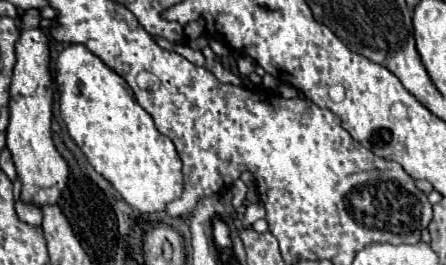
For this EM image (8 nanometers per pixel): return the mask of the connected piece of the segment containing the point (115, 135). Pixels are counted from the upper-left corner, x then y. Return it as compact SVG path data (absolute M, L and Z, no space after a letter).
M83 44L67 46L57 56L55 68L57 68L55 80L59 84L61 118L67 124L69 136L87 156L93 170L101 174L105 180L109 180L113 188L123 196L123 200L129 206L133 206L133 209L141 210L141 213L149 214L165 210L165 204L177 200L183 192L183 174L177 150L173 142L155 128L153 118L137 104L127 82L109 66L105 66L103 60L97 58L93 52L89 52Z

